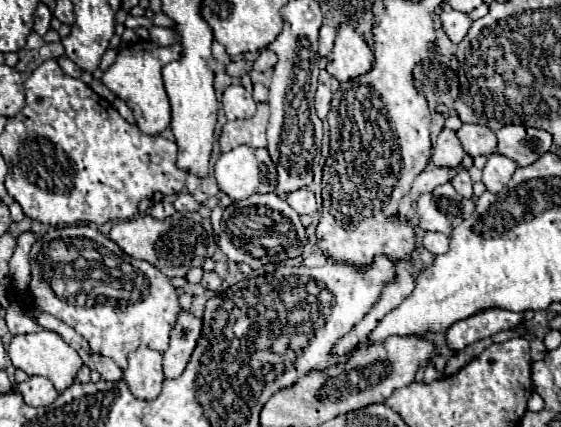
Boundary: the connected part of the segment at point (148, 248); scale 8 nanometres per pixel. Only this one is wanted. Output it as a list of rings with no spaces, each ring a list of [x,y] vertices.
[[[174,213],[168,219],[154,219],[150,215],[138,215],[128,221],[114,223],[108,237],[130,257],[148,261],[160,269],[166,277],[184,277],[190,267],[202,265],[204,259],[212,257],[216,251],[216,239],[210,219],[200,217],[200,213]]]

